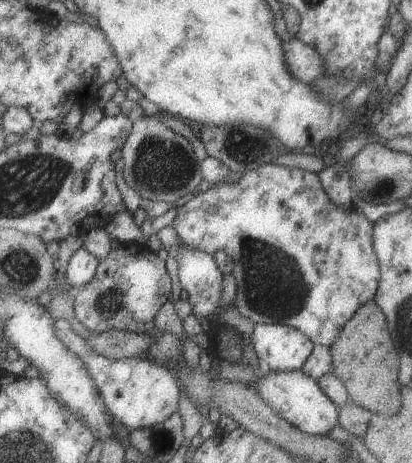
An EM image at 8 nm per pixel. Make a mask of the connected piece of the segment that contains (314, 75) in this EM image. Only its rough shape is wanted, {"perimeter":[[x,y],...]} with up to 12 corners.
{"perimeter":[[297,36],[286,41],[292,75],[324,77],[322,55]]}

